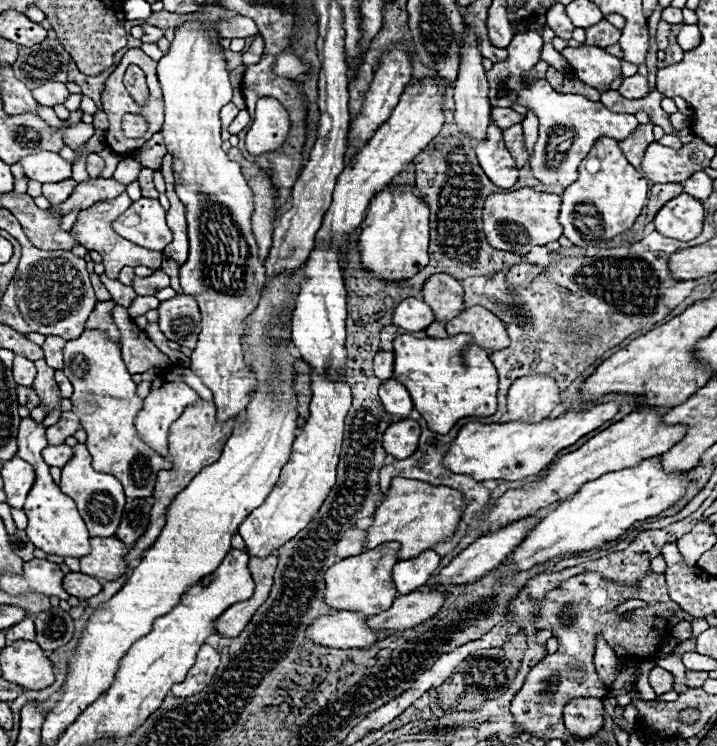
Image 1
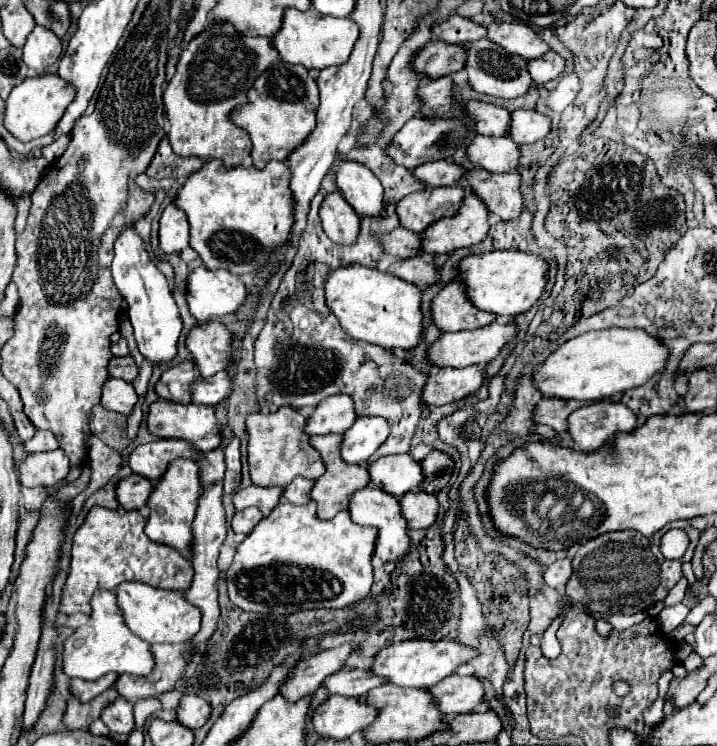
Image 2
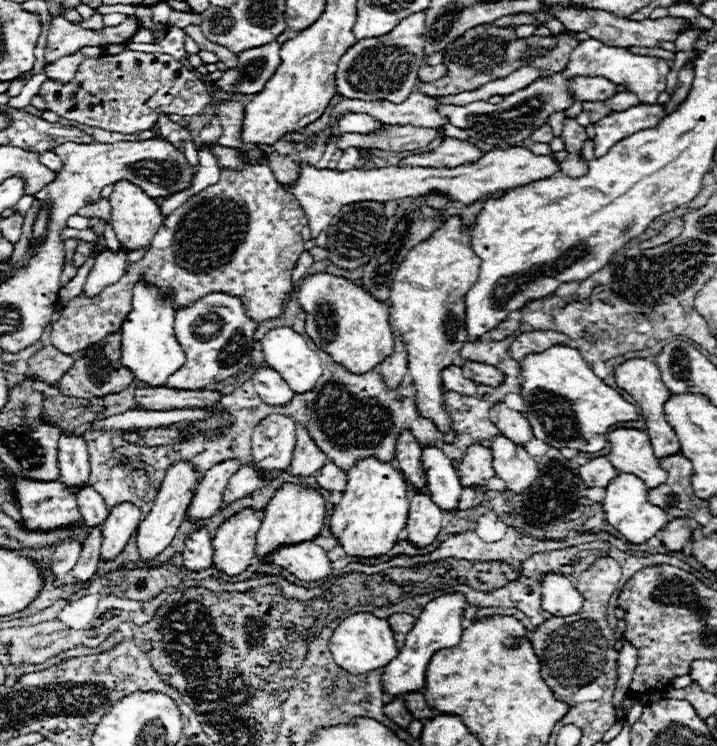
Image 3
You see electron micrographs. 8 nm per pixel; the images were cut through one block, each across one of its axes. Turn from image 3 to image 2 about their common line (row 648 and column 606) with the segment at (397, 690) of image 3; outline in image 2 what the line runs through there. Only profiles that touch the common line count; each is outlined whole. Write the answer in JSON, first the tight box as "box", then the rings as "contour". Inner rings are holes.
{"box":[568,402,636,452],"contour":[[[592,402],[568,418],[568,434],[582,452],[596,452],[616,432],[632,432],[634,426],[636,414],[622,402]]]}

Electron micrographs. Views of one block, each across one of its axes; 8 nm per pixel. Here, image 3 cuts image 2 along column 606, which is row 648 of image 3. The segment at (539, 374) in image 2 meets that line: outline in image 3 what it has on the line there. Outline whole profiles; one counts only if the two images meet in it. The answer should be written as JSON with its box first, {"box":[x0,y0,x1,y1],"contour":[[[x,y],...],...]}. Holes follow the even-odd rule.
{"box":[328,612,398,674],"contour":[[[358,612],[344,618],[332,632],[328,648],[334,656],[334,662],[338,662],[338,666],[342,666],[342,670],[350,674],[366,674],[370,670],[378,670],[386,666],[390,660],[394,660],[398,654],[394,632],[388,620],[378,618],[370,612]]]}

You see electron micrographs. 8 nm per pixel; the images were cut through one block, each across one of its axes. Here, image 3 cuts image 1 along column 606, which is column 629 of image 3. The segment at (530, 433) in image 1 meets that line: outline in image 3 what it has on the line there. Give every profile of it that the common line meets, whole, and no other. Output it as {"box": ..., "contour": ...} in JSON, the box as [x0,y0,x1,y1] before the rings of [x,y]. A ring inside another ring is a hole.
{"box":[520,344,638,452],"contour":[[[556,344],[544,352],[532,352],[528,354],[522,362],[520,362],[520,396],[526,404],[526,418],[530,420],[532,432],[536,438],[544,440],[546,444],[554,446],[554,448],[574,448],[580,452],[598,452],[606,446],[606,434],[610,432],[610,428],[618,422],[630,422],[638,418],[638,408],[630,402],[626,402],[614,388],[610,388],[608,384],[604,384],[604,380],[600,380],[592,368],[588,366],[588,362],[580,356],[580,352],[576,348],[564,346],[564,344]]]}

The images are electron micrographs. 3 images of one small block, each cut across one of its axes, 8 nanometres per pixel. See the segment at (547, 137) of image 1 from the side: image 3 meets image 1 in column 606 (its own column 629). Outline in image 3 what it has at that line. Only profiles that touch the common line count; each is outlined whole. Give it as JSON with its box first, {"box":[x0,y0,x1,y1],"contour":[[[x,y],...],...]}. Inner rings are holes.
{"box":[594,104,664,158],"contour":[[[638,104],[628,108],[626,112],[614,112],[602,120],[596,122],[596,136],[594,136],[594,150],[596,150],[596,158],[602,158],[610,152],[610,148],[632,136],[638,130],[644,128],[652,128],[656,126],[662,118],[664,118],[664,106],[656,104]]]}

